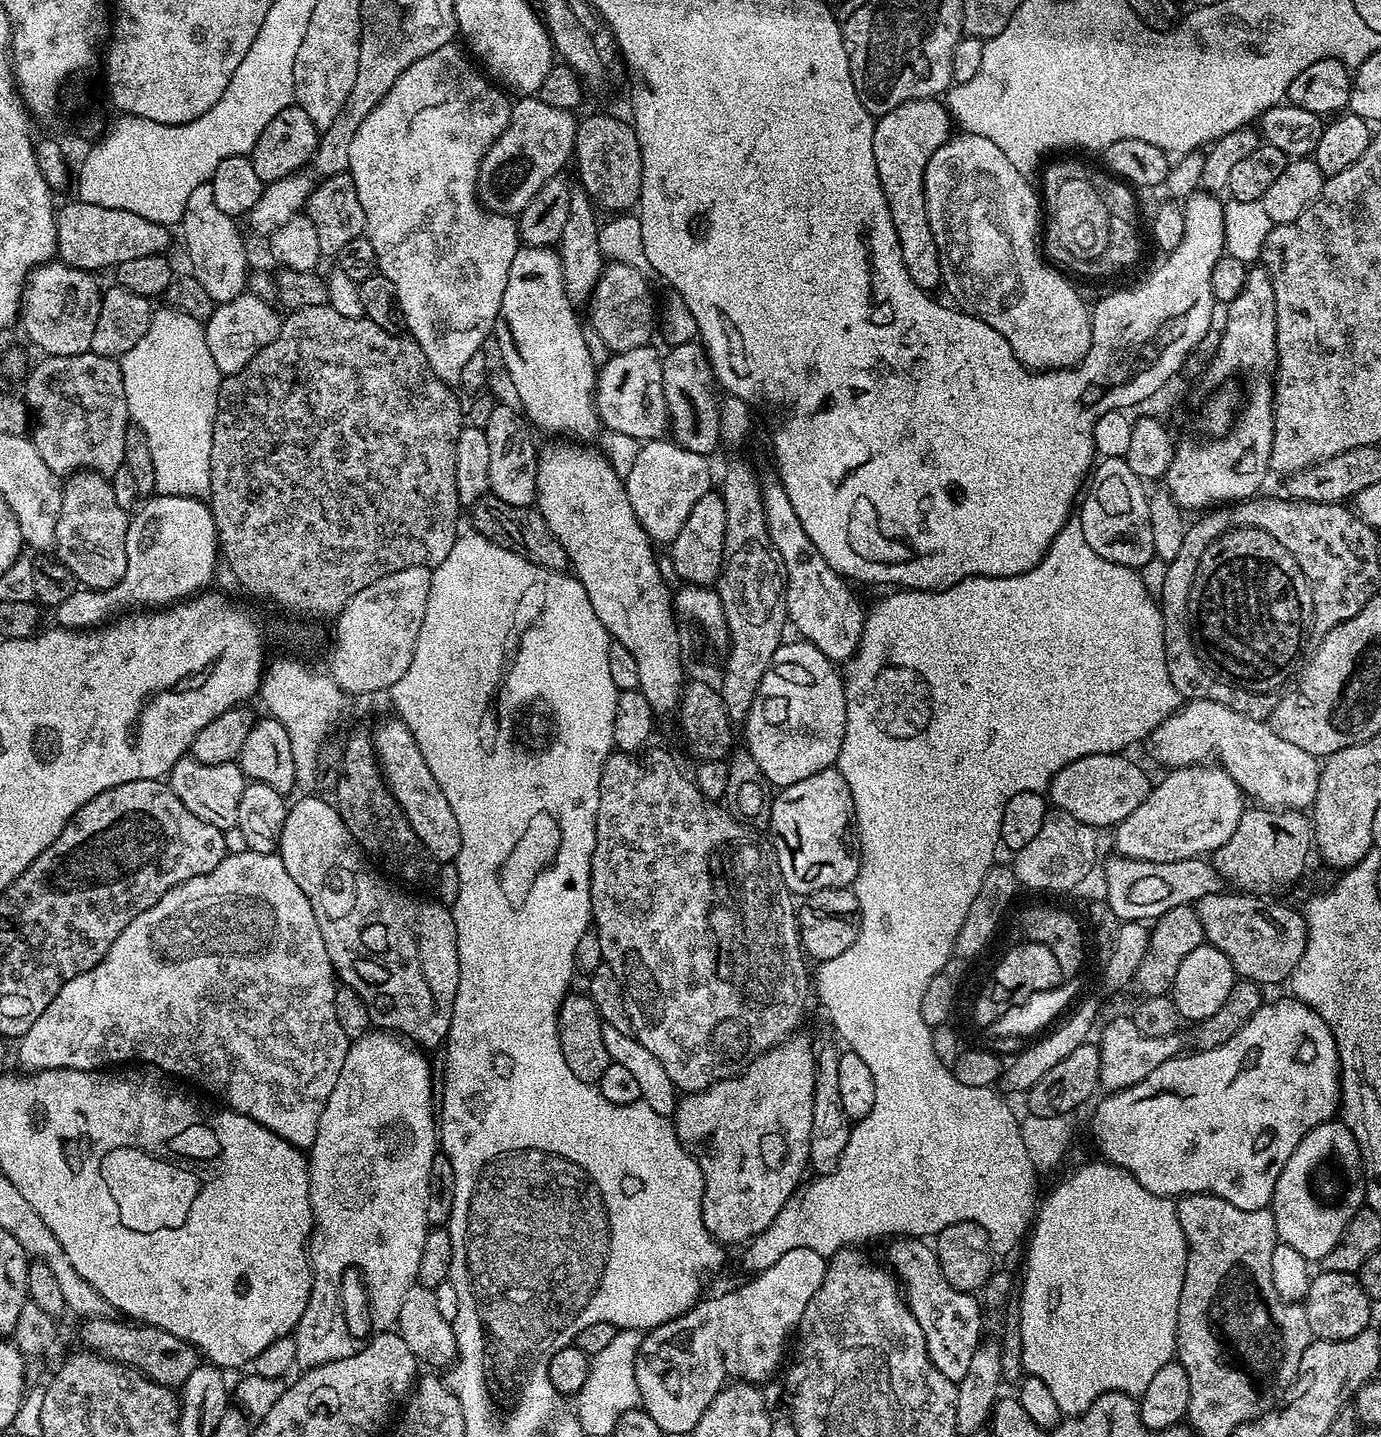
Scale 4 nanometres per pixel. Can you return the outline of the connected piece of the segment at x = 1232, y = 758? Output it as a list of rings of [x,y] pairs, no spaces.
[[[1218,702],[1181,703],[1146,737],[1147,744],[1149,754],[1168,770],[1215,761],[1234,778],[1249,801],[1265,808],[1308,810],[1318,794],[1322,764],[1317,757],[1286,742],[1286,738],[1278,738],[1271,723],[1246,718],[1246,714],[1238,714]]]

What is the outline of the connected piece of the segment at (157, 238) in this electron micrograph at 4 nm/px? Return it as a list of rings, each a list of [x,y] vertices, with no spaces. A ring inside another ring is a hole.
[[[73,198],[69,204],[56,208],[56,256],[59,263],[69,264],[87,272],[103,273],[103,268],[115,269],[122,262],[130,262],[130,258],[146,258],[167,253],[172,244],[169,225],[150,222],[150,218],[142,218],[130,210],[113,208],[107,203],[91,204],[79,198]]]

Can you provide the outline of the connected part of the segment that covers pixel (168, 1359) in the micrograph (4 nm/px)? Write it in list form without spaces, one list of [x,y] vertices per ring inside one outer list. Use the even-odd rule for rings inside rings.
[[[88,1318],[80,1328],[80,1340],[85,1349],[97,1352],[108,1360],[119,1364],[129,1364],[137,1368],[143,1376],[155,1384],[176,1390],[190,1378],[190,1374],[201,1364],[202,1357],[193,1344],[182,1342],[182,1338],[174,1338],[161,1328],[149,1328],[136,1322],[123,1322],[113,1318]]]

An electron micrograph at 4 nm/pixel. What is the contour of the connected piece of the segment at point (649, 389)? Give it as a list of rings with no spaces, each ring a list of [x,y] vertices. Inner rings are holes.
[[[652,346],[609,355],[596,374],[596,414],[605,429],[629,436],[635,442],[661,439],[669,431],[666,400],[662,394],[661,357]]]

